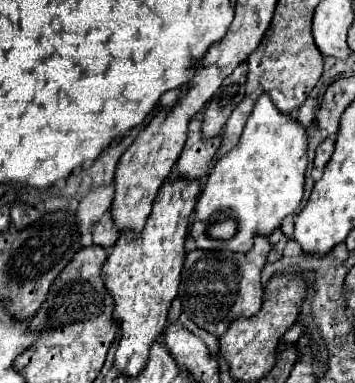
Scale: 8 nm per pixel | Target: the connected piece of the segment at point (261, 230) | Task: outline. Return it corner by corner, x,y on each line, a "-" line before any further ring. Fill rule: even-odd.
263,93
257,103
253,113
247,119
247,125
243,129
243,135
239,143
225,153
209,171
209,177
203,185
203,191
199,195
197,207
195,207
195,217
191,223
191,235
197,243
199,249
231,249
231,251
249,251
253,247
255,235
265,235
269,237
273,229
281,225
285,215
293,213
301,199
303,199
303,181
305,181
305,169
307,169
307,133
305,127
295,121
293,115
281,113
271,97
-
231,213
231,221
237,223
237,231
229,239
221,239
215,235
215,229
219,223
227,221
227,215

